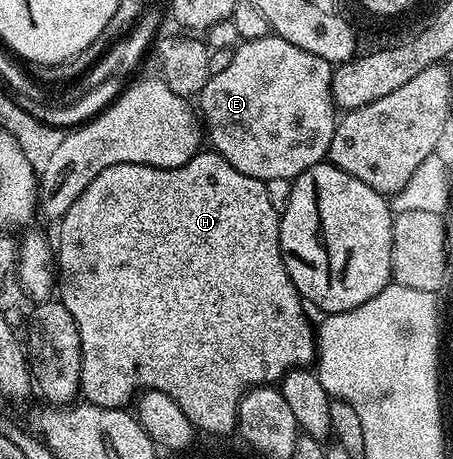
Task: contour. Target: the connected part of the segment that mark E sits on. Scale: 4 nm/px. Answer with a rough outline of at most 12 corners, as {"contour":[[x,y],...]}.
{"contour":[[236,44],[198,112],[234,170],[295,180],[338,119],[333,65]]}

